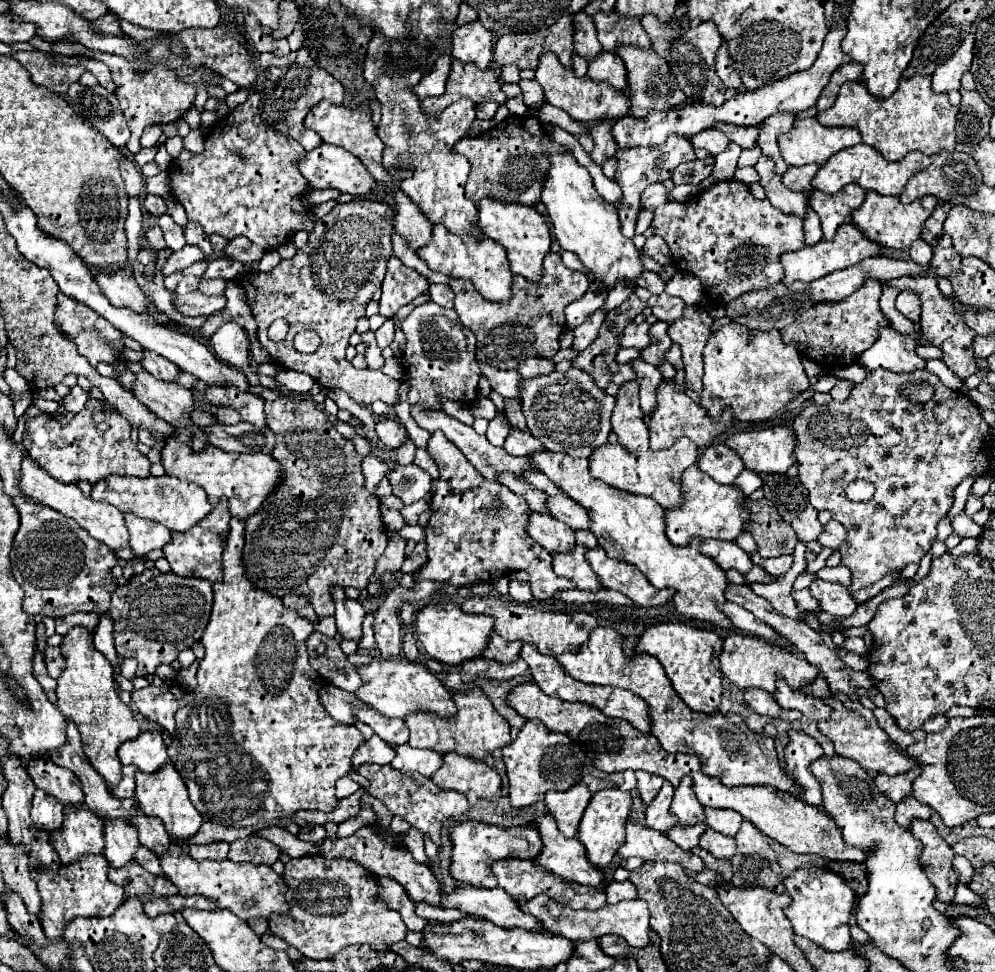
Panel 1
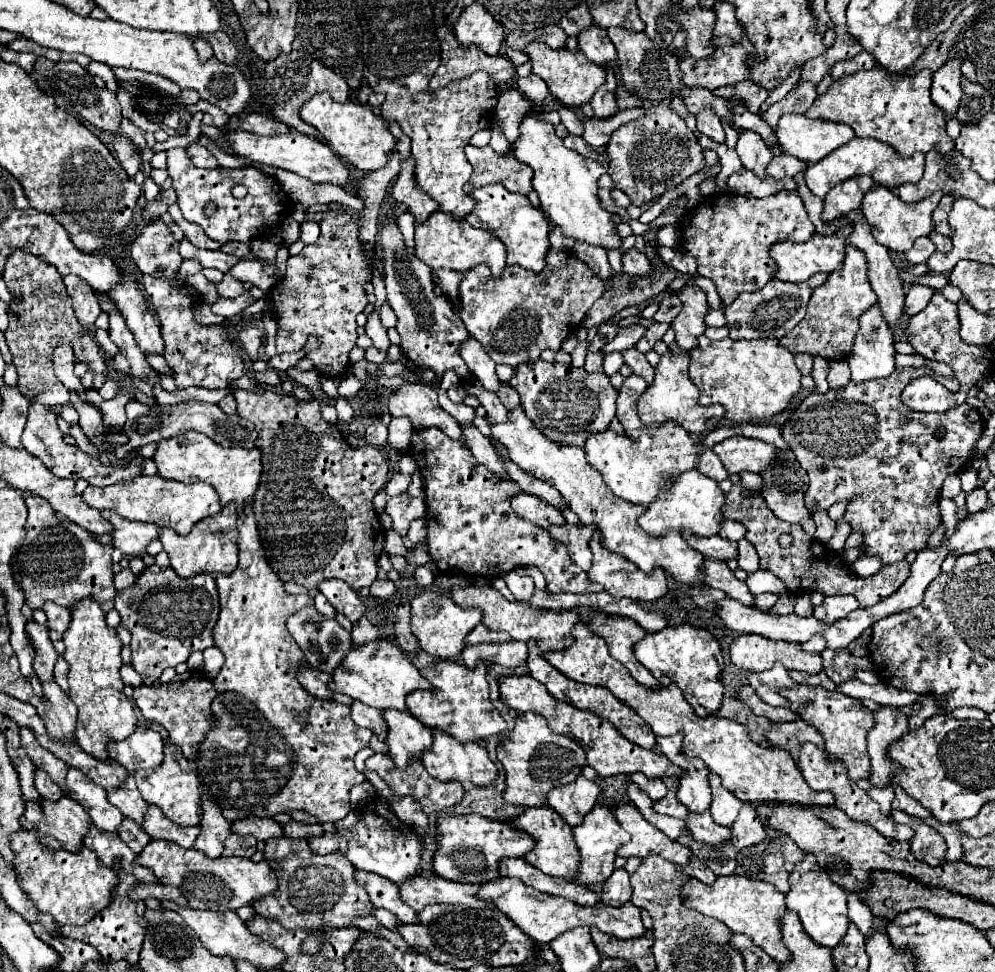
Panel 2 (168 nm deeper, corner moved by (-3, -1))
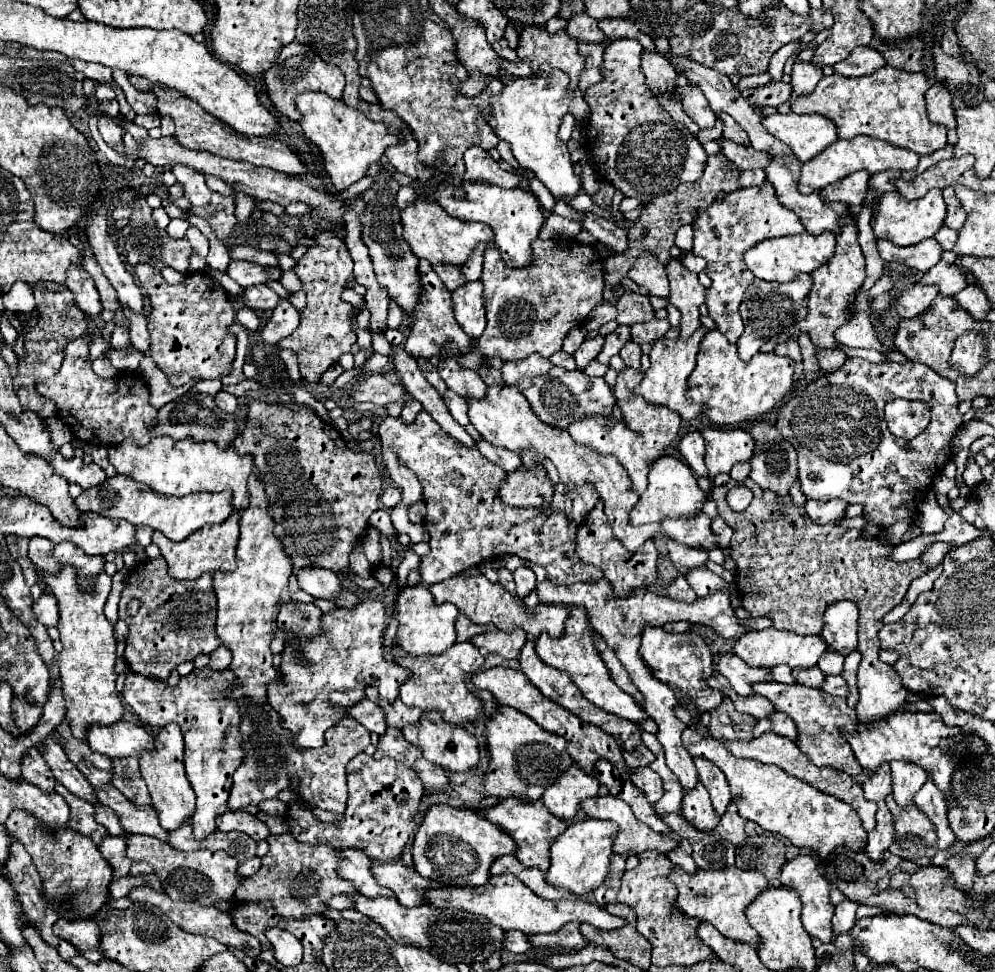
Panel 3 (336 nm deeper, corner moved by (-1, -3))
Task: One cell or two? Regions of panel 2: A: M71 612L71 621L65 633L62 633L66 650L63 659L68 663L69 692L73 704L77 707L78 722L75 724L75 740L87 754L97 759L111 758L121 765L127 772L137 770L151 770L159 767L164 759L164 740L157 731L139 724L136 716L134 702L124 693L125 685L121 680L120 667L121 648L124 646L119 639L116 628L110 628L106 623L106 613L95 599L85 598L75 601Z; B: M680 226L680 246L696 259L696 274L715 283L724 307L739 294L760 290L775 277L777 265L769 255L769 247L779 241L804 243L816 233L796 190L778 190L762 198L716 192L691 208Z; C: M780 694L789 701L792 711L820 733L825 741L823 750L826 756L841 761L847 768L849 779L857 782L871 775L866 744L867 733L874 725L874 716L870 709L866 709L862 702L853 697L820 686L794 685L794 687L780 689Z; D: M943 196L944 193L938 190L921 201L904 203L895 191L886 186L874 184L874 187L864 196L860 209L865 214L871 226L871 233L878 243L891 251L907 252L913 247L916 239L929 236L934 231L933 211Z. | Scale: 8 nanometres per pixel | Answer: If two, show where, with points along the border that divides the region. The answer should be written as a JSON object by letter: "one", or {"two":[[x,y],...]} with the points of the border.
{"A":{"two":[[140,724],[124,738],[113,739],[107,745],[106,753],[108,757]]},"B":"one","C":"one","D":"one"}

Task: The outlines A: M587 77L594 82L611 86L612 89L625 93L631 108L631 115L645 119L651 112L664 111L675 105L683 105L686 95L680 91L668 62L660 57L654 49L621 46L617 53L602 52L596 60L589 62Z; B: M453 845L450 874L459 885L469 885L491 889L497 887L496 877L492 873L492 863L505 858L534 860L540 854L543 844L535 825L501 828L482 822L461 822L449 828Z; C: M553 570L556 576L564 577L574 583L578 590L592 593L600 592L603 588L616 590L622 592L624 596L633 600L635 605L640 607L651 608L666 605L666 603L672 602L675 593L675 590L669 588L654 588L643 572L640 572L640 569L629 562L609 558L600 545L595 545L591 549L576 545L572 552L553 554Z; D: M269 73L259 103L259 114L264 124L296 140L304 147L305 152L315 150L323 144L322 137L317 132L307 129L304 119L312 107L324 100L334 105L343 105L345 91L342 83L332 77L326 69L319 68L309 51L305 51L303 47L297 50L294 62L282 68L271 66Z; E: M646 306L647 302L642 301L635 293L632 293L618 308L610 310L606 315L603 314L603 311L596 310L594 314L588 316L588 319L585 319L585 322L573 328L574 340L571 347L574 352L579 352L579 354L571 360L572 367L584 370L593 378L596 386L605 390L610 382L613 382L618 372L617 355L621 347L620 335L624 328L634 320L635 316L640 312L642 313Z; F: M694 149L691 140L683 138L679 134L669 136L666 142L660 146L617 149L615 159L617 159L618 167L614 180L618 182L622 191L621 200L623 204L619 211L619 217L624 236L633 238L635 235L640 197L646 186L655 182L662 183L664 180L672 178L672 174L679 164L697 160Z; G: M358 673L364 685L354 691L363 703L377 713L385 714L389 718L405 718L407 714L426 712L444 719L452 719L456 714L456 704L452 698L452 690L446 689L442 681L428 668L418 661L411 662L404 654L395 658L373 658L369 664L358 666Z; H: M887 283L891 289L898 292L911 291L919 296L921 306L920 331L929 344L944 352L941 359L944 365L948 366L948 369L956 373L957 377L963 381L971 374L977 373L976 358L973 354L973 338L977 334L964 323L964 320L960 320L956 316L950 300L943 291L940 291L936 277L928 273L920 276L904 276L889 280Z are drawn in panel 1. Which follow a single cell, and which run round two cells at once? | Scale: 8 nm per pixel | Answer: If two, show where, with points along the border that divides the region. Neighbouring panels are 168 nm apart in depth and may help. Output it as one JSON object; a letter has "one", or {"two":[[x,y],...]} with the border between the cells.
{"A":{"two":[[617,52],[627,72],[625,92]]},"B":"one","C":{"two":[[586,549],[585,557],[587,562],[603,587]]},"D":"one","E":{"two":[[605,315],[597,336],[579,353]]},"F":"one","G":"one","H":"one"}

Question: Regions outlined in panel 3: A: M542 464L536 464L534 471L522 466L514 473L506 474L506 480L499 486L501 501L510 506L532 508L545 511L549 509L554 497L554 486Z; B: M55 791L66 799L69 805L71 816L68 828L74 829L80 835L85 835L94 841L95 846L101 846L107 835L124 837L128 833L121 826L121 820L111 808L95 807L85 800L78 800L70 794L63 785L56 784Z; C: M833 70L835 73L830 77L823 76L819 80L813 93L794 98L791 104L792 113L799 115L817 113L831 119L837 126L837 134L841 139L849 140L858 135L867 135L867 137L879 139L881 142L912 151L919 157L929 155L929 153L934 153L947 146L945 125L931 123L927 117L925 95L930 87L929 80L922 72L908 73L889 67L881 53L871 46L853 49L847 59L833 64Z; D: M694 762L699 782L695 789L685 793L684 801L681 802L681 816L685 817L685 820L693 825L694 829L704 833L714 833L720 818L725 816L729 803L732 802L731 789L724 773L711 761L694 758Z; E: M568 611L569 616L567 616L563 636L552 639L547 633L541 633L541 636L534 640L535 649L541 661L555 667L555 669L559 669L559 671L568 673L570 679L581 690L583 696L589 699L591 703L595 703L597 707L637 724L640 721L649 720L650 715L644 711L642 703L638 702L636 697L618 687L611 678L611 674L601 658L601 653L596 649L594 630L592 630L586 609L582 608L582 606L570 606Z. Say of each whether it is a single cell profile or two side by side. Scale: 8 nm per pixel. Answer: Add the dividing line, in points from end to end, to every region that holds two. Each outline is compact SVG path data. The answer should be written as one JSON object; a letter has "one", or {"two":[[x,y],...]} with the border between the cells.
{"A":"one","B":{"two":[[96,807],[94,817],[106,828],[108,833]]},"C":{"two":[[885,65],[863,76],[843,76],[835,73]]},"D":{"two":[[700,781],[708,793],[711,804],[719,818]]},"E":"one"}

